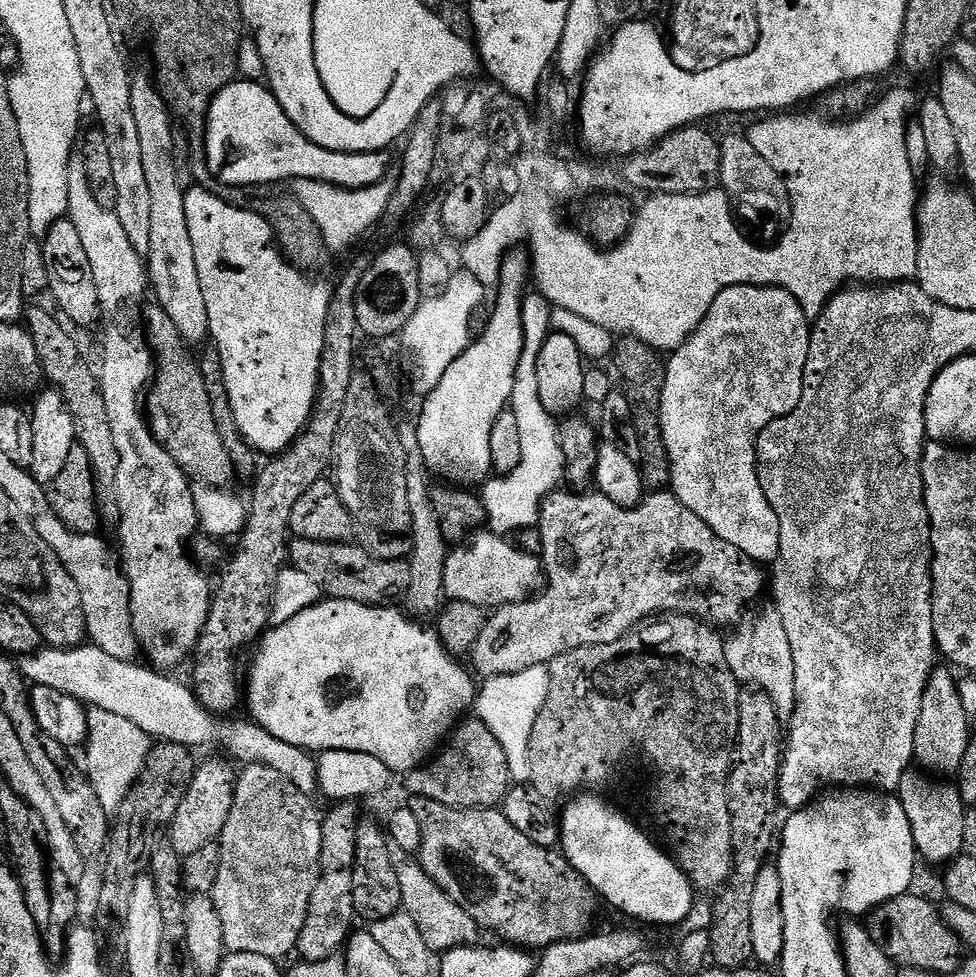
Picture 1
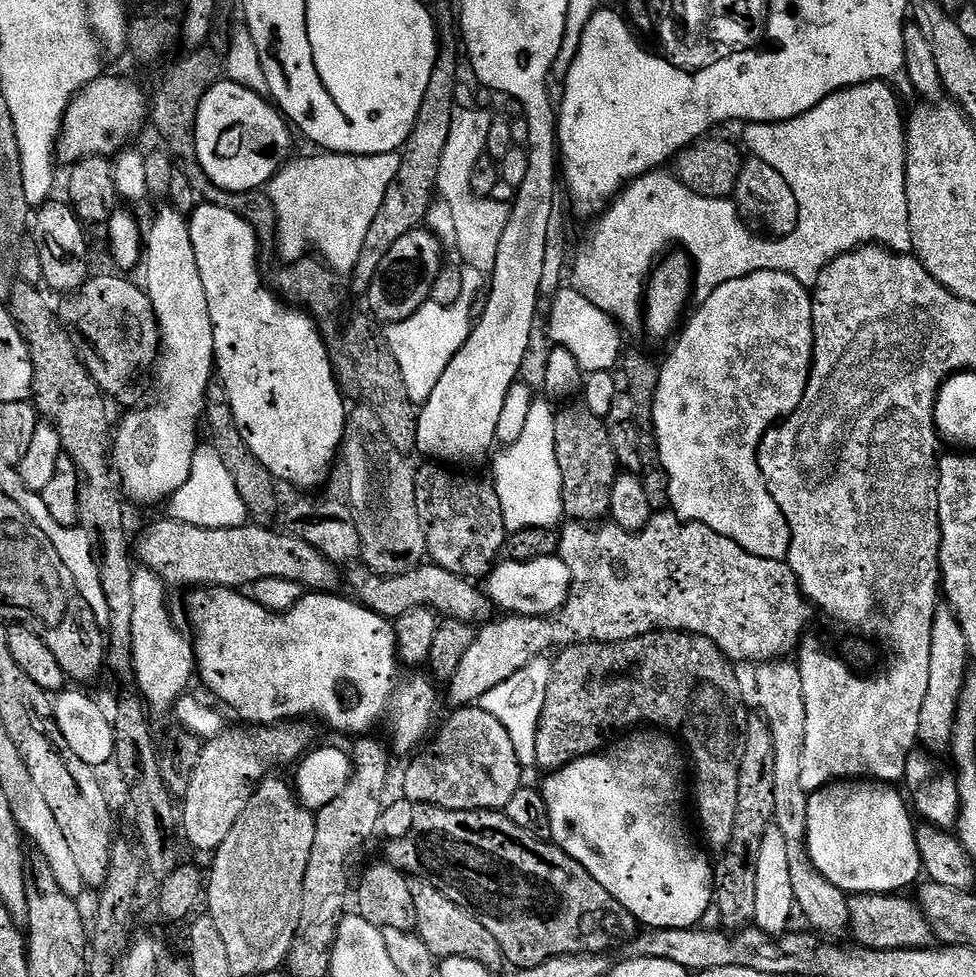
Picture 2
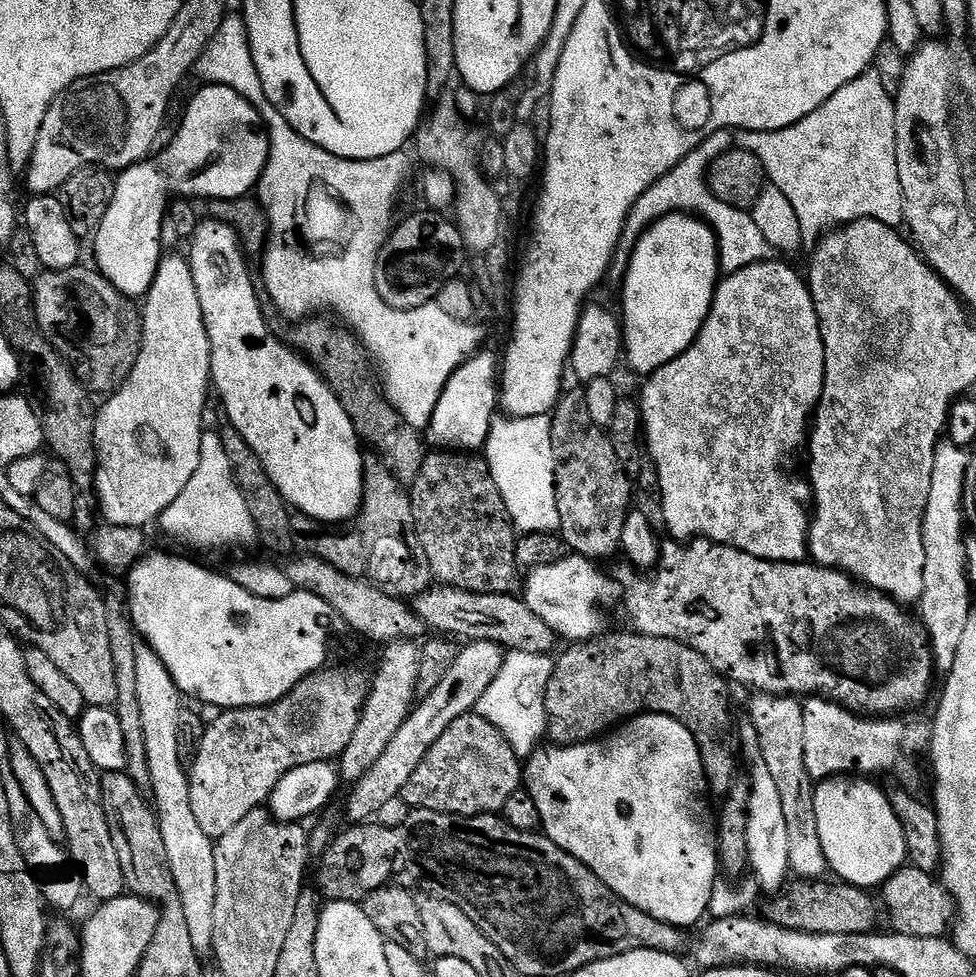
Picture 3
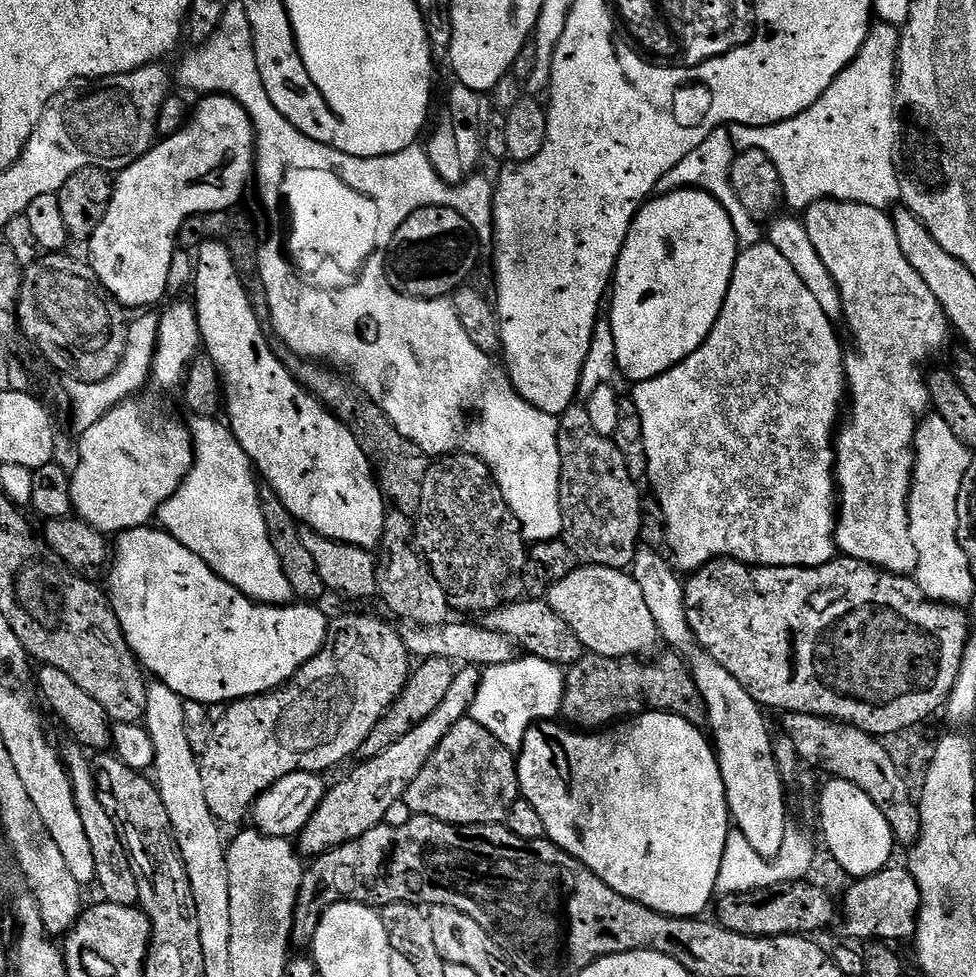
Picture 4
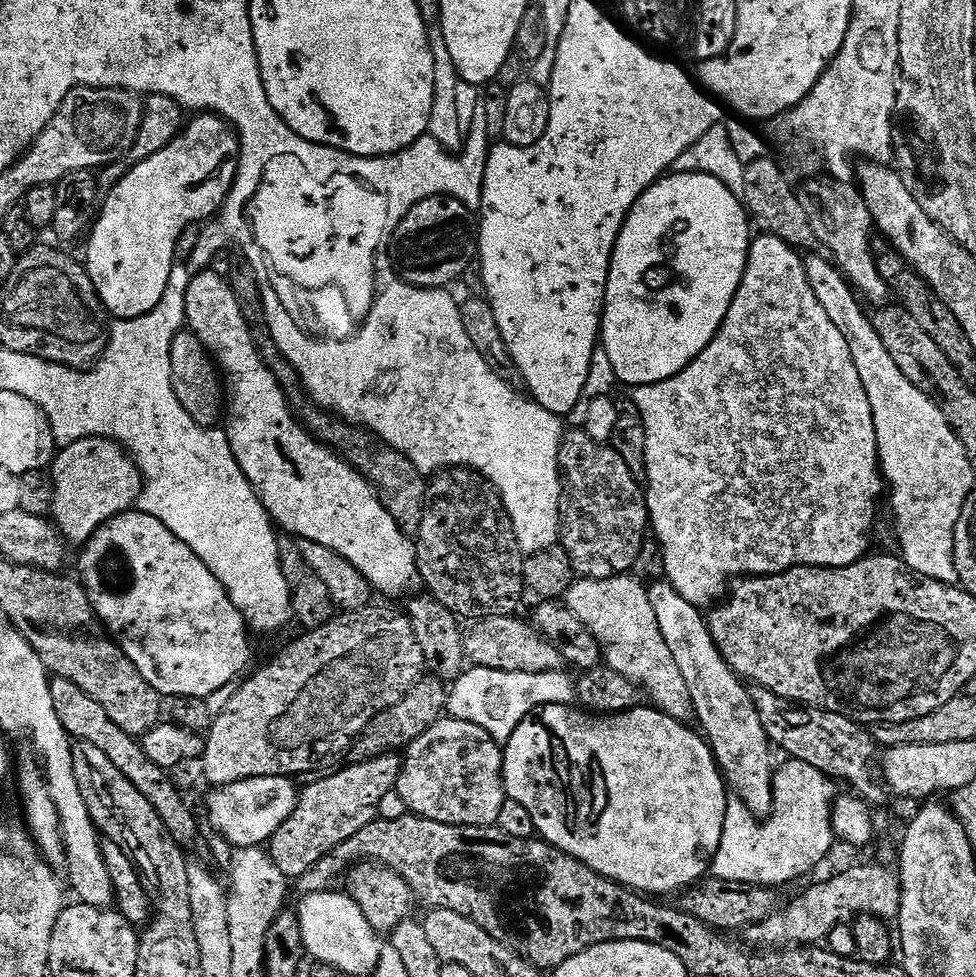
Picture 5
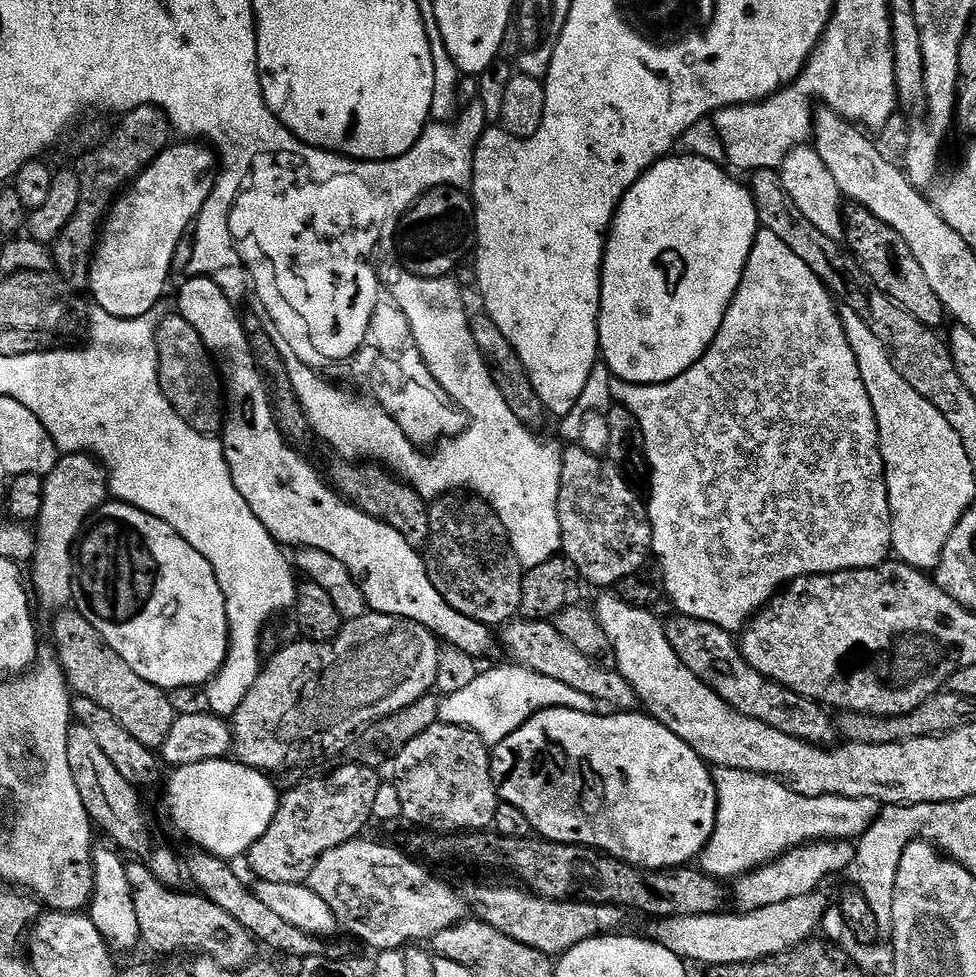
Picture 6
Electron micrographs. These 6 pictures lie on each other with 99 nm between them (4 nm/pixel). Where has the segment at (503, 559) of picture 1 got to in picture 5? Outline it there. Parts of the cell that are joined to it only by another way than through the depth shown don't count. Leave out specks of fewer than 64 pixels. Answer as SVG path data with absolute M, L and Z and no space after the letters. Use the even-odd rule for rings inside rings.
M632 574L606 578L605 580L577 579L569 586L569 590L563 597L563 603L568 605L578 622L594 634L594 638L600 647L603 663L612 668L622 678L626 678L631 684L636 685L641 693L649 696L651 703L659 712L665 712L670 718L685 722L693 719L692 699L690 690L686 690L686 678L682 678L682 670L678 670L678 662L674 662L674 654L666 646L666 638L662 638L662 630L658 630L658 617L654 615L654 606L650 606L648 589Z

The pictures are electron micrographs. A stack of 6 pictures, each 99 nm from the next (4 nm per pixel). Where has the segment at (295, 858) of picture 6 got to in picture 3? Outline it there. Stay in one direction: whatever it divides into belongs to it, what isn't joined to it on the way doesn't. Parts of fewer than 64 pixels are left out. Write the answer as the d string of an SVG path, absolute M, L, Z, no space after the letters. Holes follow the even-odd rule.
M481 640L465 643L463 647L457 651L454 666L450 666L446 678L442 678L441 684L434 686L432 693L423 697L413 707L406 722L402 722L402 730L394 734L382 758L357 784L351 785L348 816L352 822L371 821L378 810L382 810L382 806L390 802L390 798L401 795L406 782L410 782L410 774L418 770L430 746L434 746L434 742L438 742L438 738L442 738L442 734L446 734L446 730L454 722L458 722L458 718L475 713L482 694L486 694L486 690L490 690L490 682L498 678L498 670L502 670L504 665L505 649L494 642Z

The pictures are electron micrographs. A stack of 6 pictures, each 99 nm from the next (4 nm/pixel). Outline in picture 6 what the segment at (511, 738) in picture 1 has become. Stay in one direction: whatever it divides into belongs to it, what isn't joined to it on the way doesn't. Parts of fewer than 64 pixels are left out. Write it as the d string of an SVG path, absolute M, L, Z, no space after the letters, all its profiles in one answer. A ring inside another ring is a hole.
M507 666L508 668L492 668L481 671L470 686L458 690L458 694L450 694L440 700L439 723L453 724L474 730L490 746L501 744L503 740L518 726L522 726L531 716L537 716L548 708L569 708L579 712L595 713L597 701L586 694L578 694L566 682L558 682L555 678L546 678L546 674L538 674L529 668Z

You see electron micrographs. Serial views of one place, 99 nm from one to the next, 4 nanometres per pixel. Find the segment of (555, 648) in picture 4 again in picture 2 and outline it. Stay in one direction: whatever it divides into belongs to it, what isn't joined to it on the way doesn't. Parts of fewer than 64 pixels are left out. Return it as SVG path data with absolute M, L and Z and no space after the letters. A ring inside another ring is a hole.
M425 562L401 576L379 576L366 567L361 567L359 571L349 580L347 577L346 584L352 587L351 595L365 608L385 618L395 618L415 608L430 608L441 617L461 620L473 626L483 626L493 619L494 605L487 591L480 589L479 592L473 581L458 574L450 574L450 570L442 570L431 562Z

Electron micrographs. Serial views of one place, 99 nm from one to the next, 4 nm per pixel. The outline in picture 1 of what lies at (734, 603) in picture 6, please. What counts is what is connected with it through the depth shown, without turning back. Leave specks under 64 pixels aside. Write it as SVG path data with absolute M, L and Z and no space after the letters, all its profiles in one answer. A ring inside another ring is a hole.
M730 286L714 298L714 306L710 306L694 334L666 360L660 422L672 463L671 491L722 542L730 542L730 546L761 566L776 563L780 527L778 514L774 514L756 473L756 443L770 422L787 418L798 406L811 337L810 318L794 294L770 286Z

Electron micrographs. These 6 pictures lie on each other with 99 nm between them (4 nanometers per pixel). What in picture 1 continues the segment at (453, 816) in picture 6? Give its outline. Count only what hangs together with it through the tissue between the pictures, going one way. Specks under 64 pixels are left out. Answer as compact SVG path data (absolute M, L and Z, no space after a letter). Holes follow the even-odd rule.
M468 718L457 724L439 755L429 759L423 766L416 767L413 772L407 773L406 780L409 790L416 798L433 800L451 808L496 808L503 805L513 783L510 766L506 762L506 750L502 750L502 742L498 742L498 738L490 734L490 726L486 726L479 718Z

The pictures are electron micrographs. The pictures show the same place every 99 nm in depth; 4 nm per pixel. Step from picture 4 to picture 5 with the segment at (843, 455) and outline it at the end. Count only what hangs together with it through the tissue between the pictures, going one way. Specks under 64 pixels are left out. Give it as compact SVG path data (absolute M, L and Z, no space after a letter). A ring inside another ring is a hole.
M835 178L820 179L805 179L802 183L804 185L799 185L798 188L802 210L806 210L806 219L810 221L815 243L825 248L821 249L869 305L883 305L887 301L884 299L889 299L890 293L886 282L878 274L876 252L872 248L874 221L864 201L864 195L855 183Z

